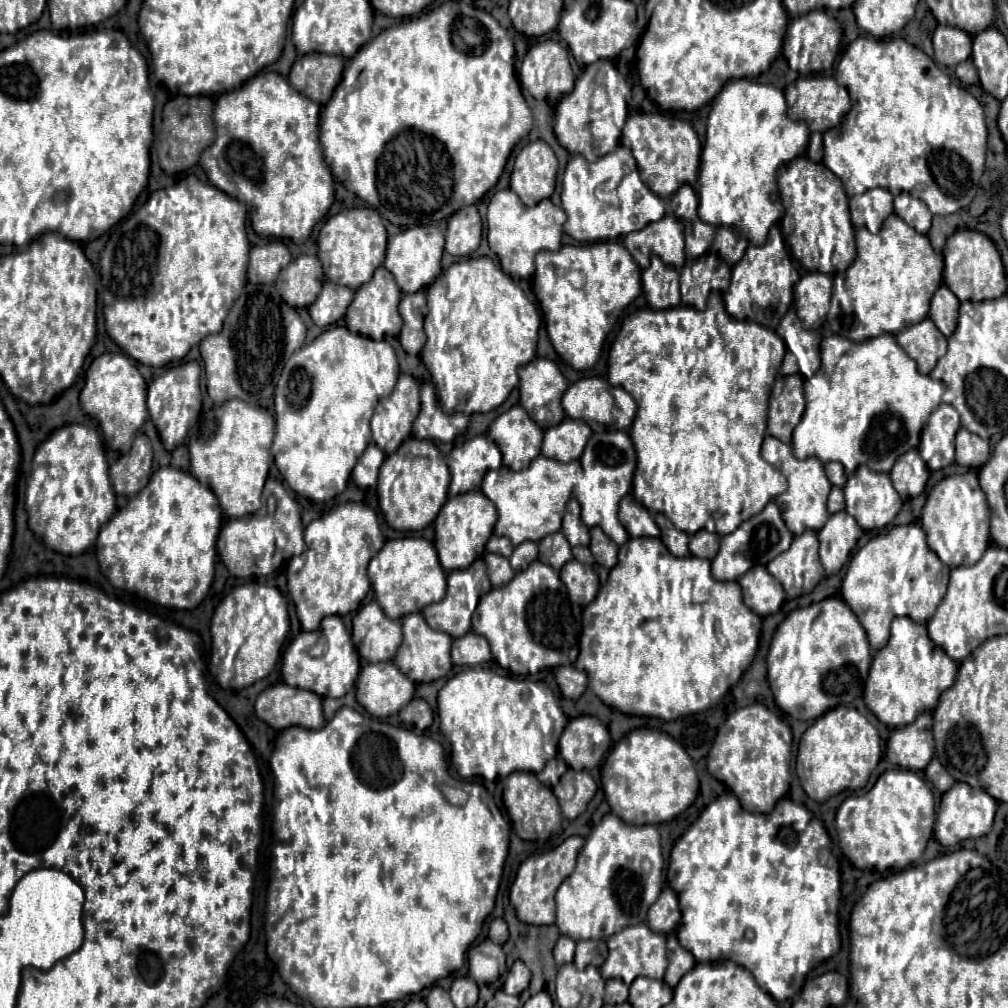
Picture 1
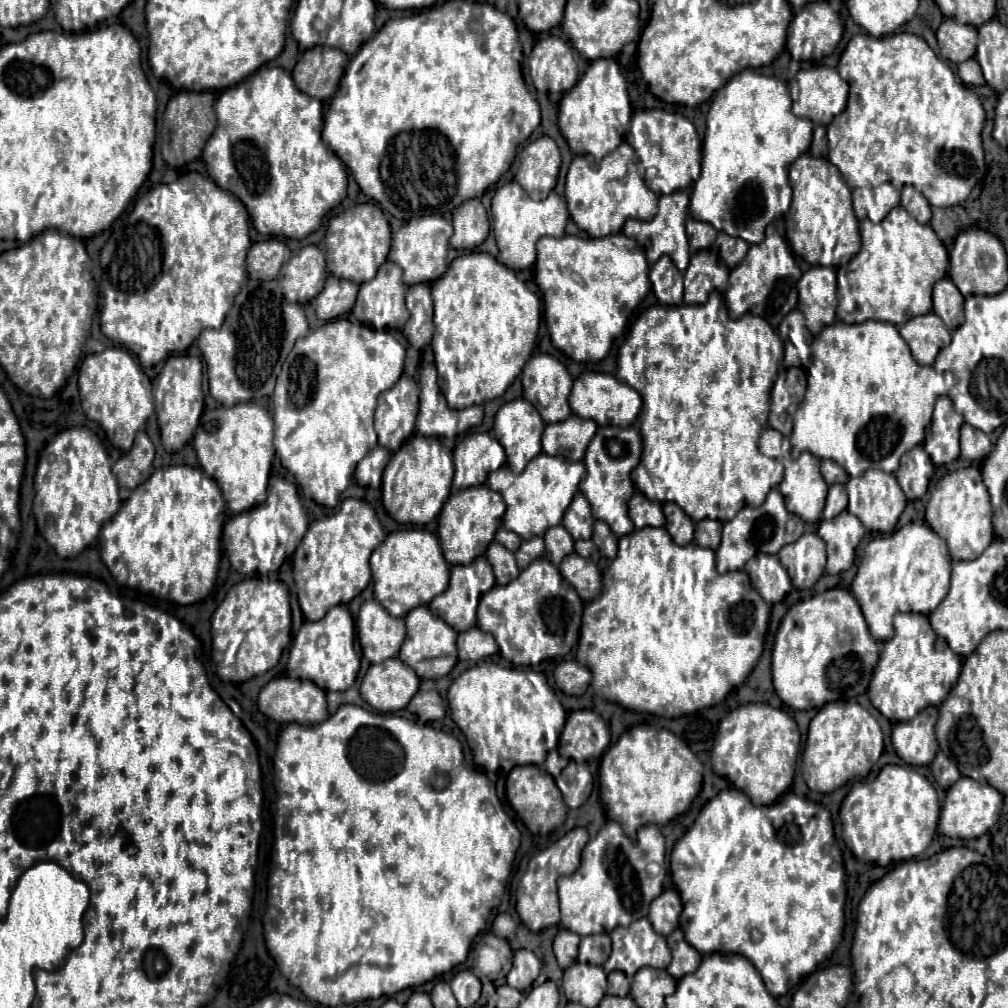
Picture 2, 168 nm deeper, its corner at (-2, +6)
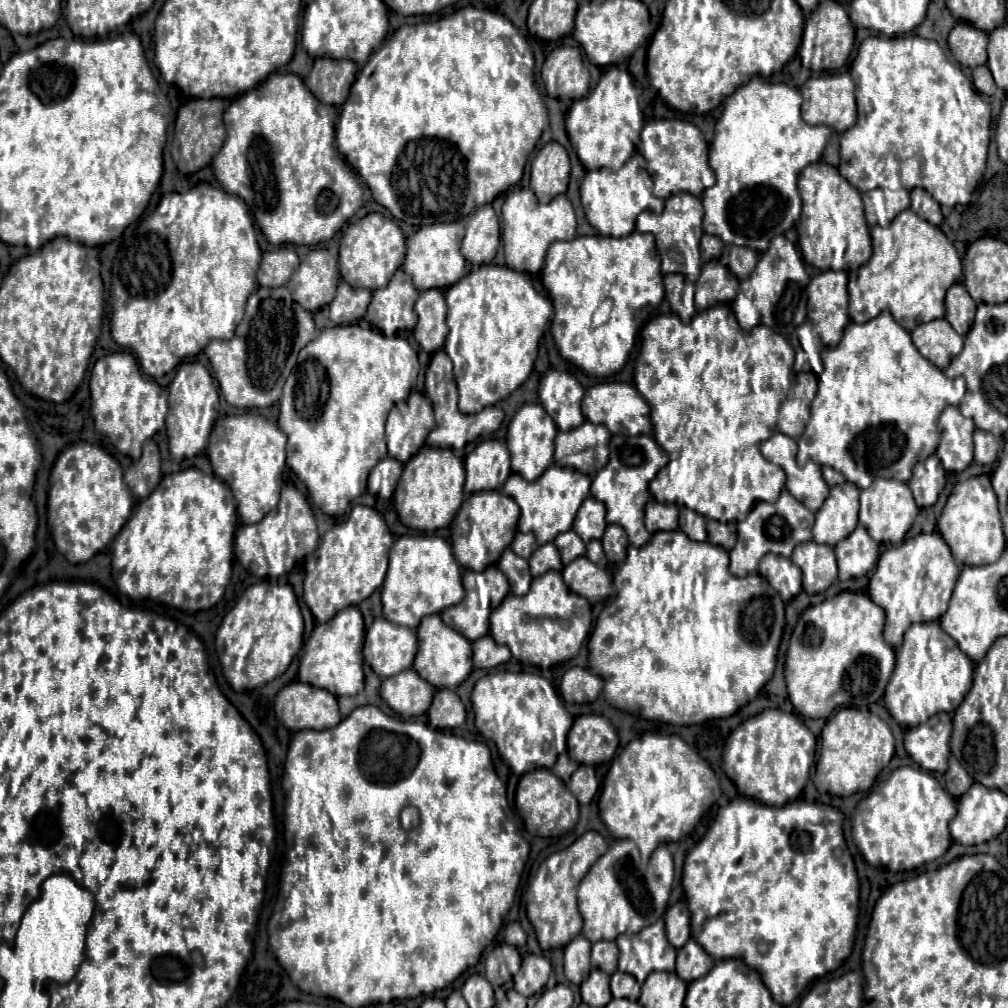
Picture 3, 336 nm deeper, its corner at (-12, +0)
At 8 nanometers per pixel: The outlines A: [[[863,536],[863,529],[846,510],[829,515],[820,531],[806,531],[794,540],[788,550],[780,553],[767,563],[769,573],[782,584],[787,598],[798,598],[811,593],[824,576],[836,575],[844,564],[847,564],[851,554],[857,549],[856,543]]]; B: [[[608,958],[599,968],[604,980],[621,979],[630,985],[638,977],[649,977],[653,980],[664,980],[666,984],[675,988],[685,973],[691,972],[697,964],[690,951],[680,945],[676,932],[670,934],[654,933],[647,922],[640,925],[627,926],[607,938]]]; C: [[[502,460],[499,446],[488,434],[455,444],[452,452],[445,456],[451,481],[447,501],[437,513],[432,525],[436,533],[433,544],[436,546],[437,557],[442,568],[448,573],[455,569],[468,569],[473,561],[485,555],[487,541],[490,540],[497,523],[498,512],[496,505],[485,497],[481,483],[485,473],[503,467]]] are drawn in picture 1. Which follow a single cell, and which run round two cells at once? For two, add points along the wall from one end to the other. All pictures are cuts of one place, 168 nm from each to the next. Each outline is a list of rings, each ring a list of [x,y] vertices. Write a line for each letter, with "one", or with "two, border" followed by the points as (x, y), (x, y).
A: two, border (817, 532), (819, 561), (823, 566), (825, 575)
B: two, border (667, 934), (667, 965), (663, 979)
C: two, border (480, 490), (460, 492), (447, 498)

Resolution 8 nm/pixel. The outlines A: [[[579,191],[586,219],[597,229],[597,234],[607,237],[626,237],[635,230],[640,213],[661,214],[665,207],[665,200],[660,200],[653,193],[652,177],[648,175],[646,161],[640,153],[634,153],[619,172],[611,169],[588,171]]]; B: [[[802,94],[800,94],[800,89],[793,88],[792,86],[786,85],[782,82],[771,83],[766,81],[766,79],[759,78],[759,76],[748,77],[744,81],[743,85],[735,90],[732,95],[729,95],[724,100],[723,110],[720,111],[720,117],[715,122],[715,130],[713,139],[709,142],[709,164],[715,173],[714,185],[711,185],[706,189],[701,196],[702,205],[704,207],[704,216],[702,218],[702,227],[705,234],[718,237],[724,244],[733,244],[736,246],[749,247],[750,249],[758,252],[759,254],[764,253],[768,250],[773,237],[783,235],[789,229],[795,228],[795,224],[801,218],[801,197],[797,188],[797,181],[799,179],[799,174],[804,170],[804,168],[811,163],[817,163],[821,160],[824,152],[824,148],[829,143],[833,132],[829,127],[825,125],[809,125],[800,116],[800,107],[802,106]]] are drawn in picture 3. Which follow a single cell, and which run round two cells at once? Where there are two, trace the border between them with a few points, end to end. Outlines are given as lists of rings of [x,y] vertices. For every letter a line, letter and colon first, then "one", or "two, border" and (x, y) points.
A: one
B: one

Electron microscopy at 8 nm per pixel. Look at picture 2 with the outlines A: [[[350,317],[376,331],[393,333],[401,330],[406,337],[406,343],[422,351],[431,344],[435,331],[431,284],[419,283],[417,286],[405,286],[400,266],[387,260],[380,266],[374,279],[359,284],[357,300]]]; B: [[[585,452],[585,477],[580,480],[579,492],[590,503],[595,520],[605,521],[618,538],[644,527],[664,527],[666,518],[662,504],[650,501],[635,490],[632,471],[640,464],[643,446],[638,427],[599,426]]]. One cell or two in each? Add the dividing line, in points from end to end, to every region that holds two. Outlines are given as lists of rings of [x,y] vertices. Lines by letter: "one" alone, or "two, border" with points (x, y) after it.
A: two, border (407, 286), (404, 304), (409, 316), (401, 330)
B: two, border (635, 490), (626, 501), (627, 514), (635, 529)

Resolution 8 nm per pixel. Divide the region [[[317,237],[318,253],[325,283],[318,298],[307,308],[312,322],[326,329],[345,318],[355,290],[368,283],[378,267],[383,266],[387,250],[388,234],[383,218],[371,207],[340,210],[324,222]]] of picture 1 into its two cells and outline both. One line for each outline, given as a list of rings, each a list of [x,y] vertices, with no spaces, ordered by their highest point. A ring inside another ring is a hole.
[[[371,207],[340,210],[324,222],[317,237],[318,253],[325,280],[357,290],[383,266],[388,234],[383,218]]]
[[[325,280],[318,298],[307,308],[307,312],[317,327],[326,329],[345,318],[354,295],[355,290],[350,287],[336,285],[336,283]]]

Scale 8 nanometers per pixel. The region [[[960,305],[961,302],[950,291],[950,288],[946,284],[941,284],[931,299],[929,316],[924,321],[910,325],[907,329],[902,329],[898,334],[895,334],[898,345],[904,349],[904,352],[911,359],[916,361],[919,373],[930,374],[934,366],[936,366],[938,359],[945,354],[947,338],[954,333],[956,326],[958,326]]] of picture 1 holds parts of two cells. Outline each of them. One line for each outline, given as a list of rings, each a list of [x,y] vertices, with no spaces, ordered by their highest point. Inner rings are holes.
[[[941,284],[931,299],[928,318],[947,338],[954,333],[958,326],[960,305],[961,302],[946,284]]]
[[[928,317],[895,334],[896,342],[917,364],[919,373],[930,374],[947,350],[947,337]]]

